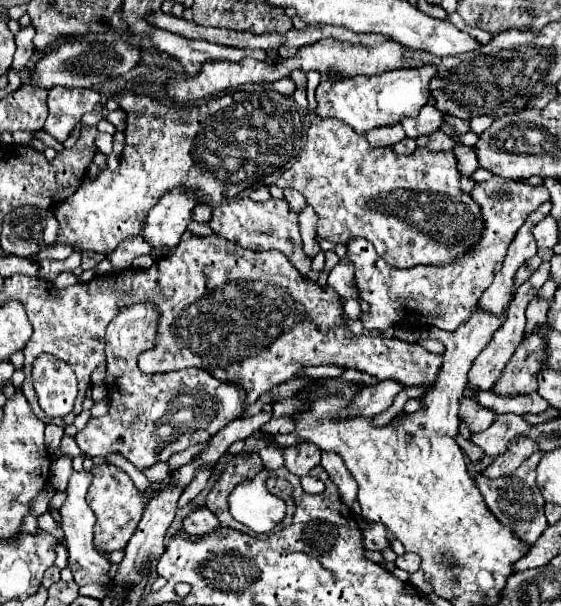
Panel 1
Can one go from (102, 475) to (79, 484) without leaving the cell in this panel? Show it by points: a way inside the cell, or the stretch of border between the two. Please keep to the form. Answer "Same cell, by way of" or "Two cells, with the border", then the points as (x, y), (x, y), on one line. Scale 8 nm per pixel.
Two cells, with the border (91, 471), (93, 473), (93, 481), (89, 486), (86, 499), (89, 506), (93, 509), (96, 518), (94, 545), (101, 552)

